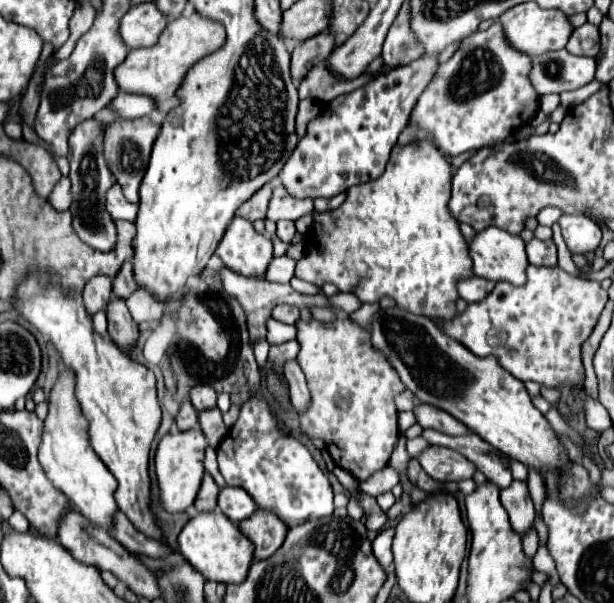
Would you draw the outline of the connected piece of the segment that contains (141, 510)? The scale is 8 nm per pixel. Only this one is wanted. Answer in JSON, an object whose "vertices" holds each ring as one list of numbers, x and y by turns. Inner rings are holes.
{"vertices":[[35,273,19,285,17,297,17,311,55,343,63,367,71,367,75,371,75,395,81,403,85,419,89,421,89,441,119,483,115,491,119,511,127,515,137,531,167,545,167,539,161,535,163,531,159,521,151,511,149,451,161,425,155,375,145,365,135,363,115,343,105,343,103,337,93,331,91,317,87,315,81,299,69,297,53,285,41,285]]}

